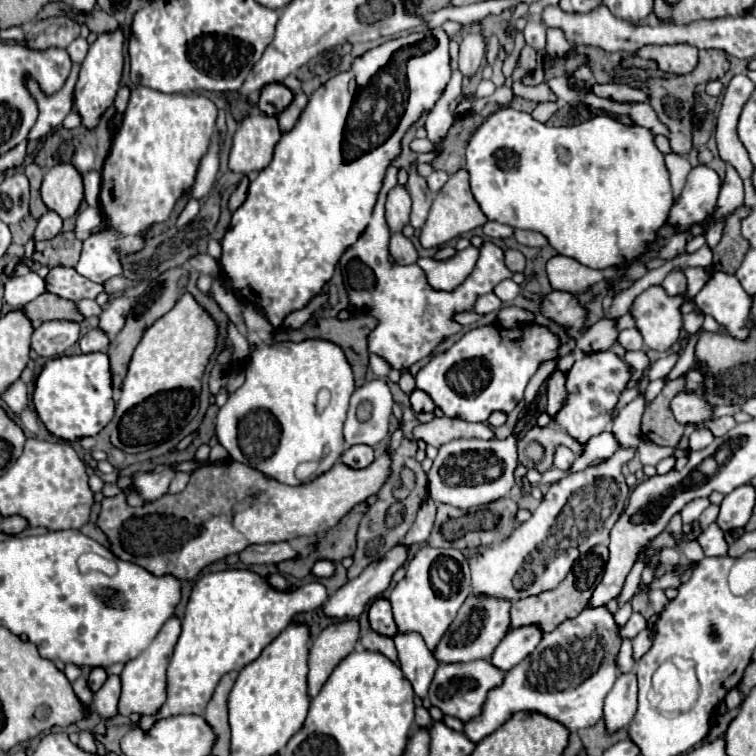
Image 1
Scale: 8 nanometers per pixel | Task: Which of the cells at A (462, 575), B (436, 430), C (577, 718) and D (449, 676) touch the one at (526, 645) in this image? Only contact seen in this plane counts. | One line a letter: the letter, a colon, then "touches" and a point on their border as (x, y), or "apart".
A: apart
B: apart
C: touches (526, 656)
D: touches (496, 667)

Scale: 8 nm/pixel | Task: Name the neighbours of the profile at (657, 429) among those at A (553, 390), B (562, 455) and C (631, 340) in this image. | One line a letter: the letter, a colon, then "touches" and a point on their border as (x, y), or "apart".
A: apart
B: apart
C: apart

